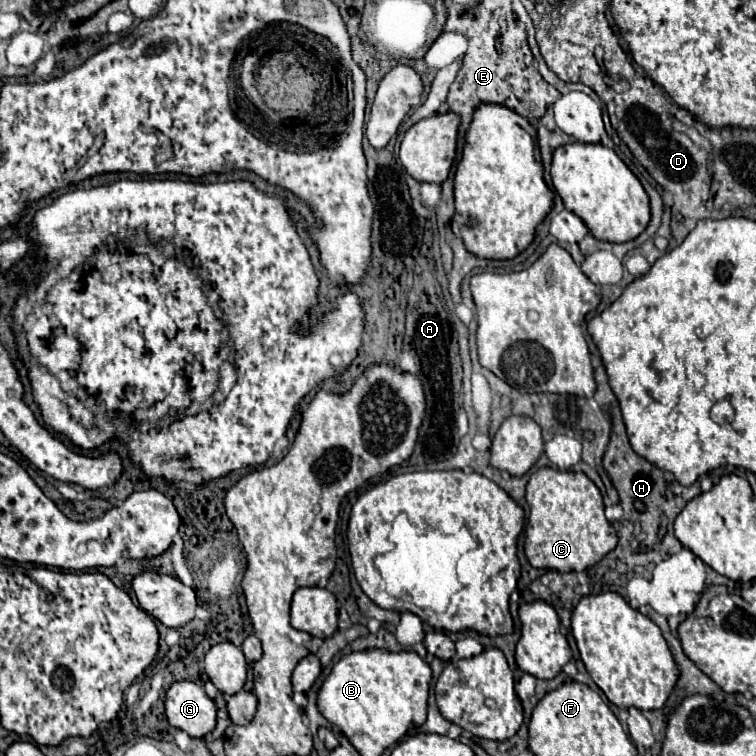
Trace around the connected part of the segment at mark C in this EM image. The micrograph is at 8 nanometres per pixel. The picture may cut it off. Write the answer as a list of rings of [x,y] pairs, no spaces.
[[[536,470],[526,486],[530,516],[526,526],[526,556],[534,568],[558,572],[582,572],[616,548],[618,536],[604,516],[602,494],[584,472]]]

